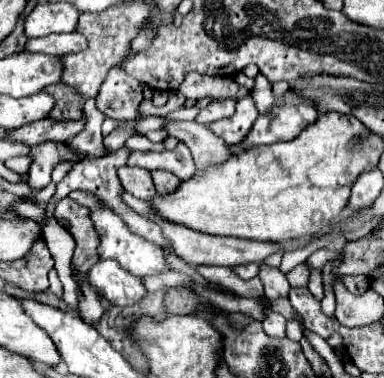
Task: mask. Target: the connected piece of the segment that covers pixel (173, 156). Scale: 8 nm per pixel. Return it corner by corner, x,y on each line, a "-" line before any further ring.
182,141
172,151
162,151
162,153
132,151
126,165
138,165
138,167
144,167
148,171
164,169
164,171
174,173
180,181
188,181
188,177
192,177
192,173
196,173
190,149

